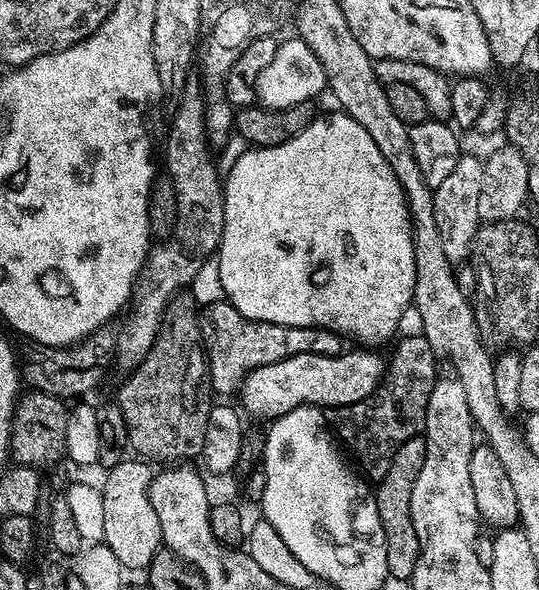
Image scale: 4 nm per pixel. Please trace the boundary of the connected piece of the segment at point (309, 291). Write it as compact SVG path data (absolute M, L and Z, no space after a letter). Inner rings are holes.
M334 110L328 116L323 114L316 115L314 120L309 122L309 126L305 126L305 130L301 130L301 134L297 134L291 140L281 142L277 146L269 146L268 148L248 147L248 152L243 152L231 164L231 169L225 172L225 183L223 185L223 197L225 198L225 226L221 234L221 242L217 259L219 261L219 270L221 272L221 286L226 303L232 304L239 313L245 318L256 320L257 322L273 322L281 326L301 326L302 328L327 328L330 332L336 332L338 336L359 340L363 346L379 346L375 344L383 344L395 331L399 328L399 323L403 320L403 315L406 314L407 308L412 307L415 299L415 279L417 278L417 266L415 265L415 251L413 250L413 238L411 237L411 221L407 210L407 199L403 193L403 187L393 174L393 170L389 166L389 162L385 162L385 158L381 154L381 150L377 150L377 142L373 142L373 138L369 138L369 134L365 134L365 126L361 126L353 117L348 116L342 110Z

